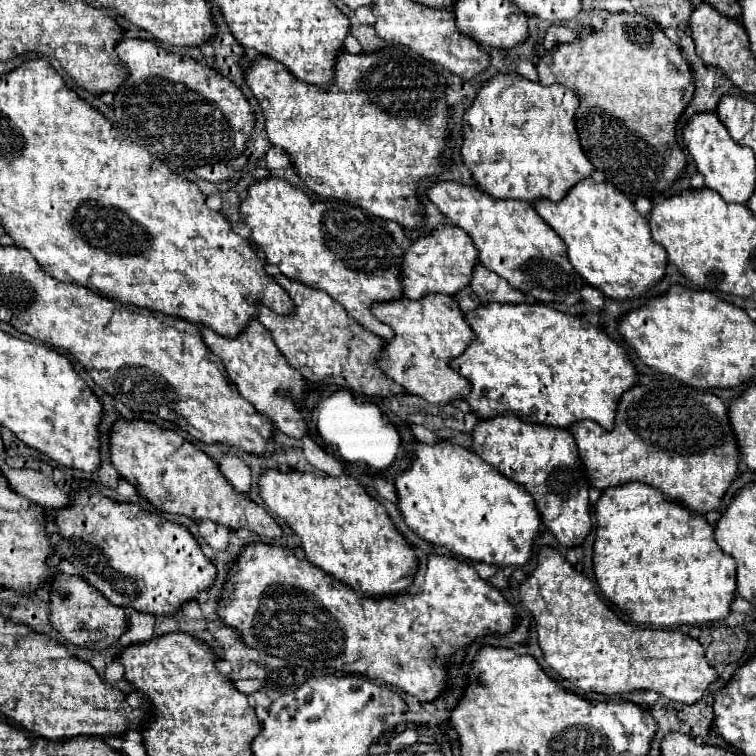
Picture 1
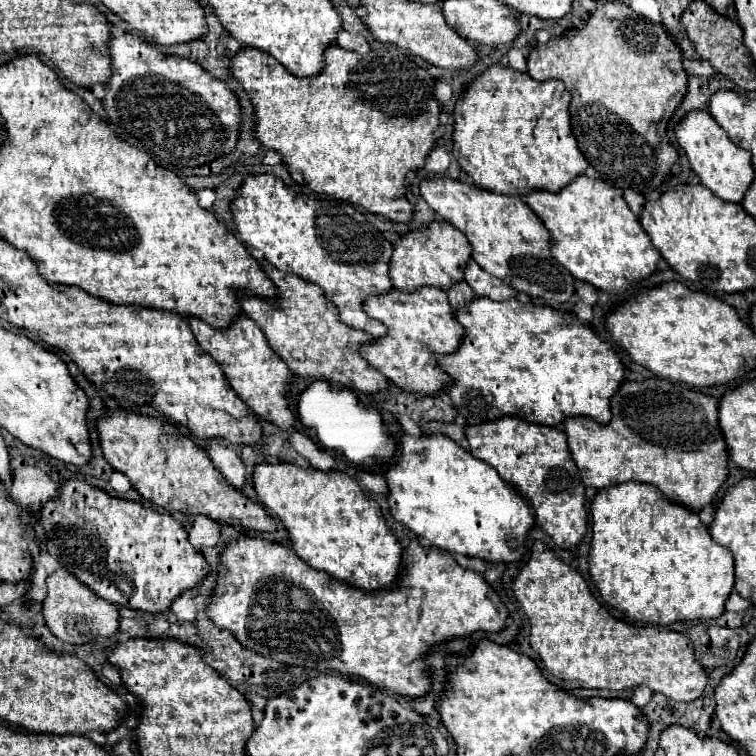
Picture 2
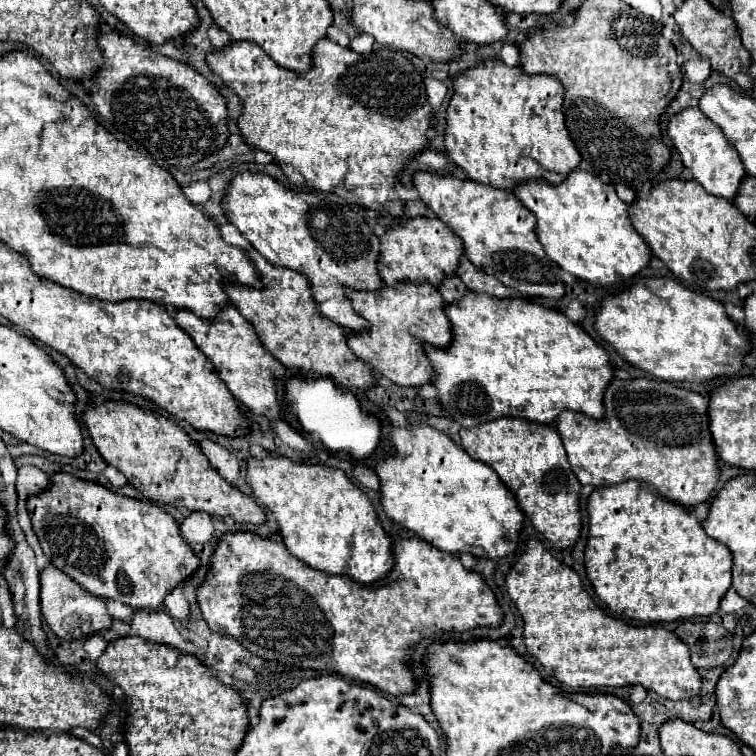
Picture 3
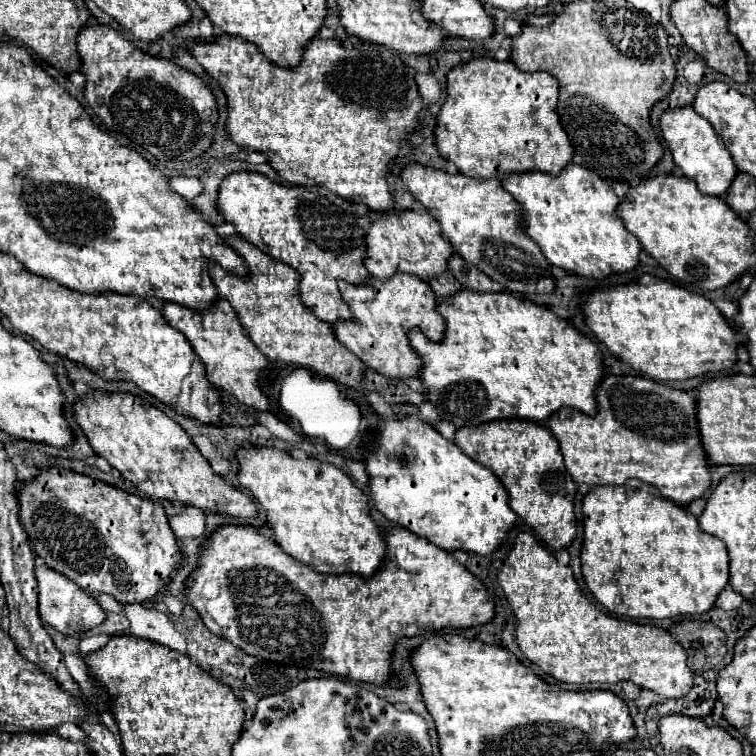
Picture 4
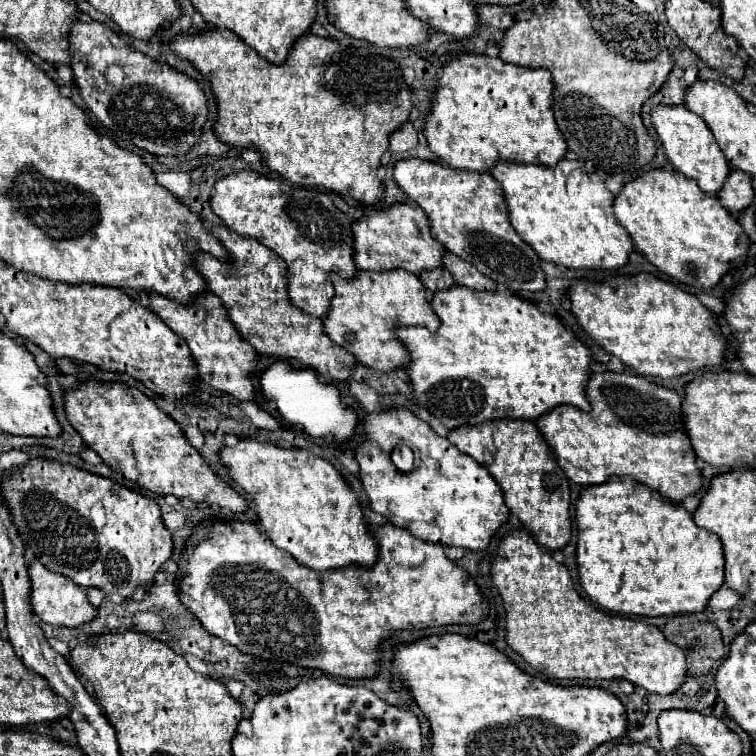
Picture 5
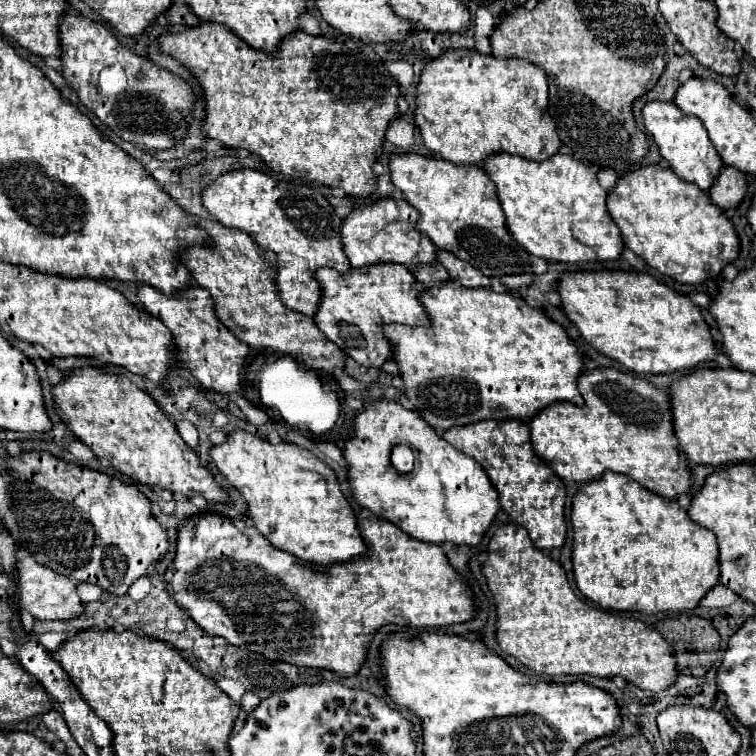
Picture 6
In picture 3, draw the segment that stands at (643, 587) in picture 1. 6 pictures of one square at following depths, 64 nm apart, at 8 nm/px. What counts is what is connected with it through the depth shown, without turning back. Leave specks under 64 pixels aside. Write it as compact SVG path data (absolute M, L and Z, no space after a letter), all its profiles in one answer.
M640 480L594 488L588 498L590 534L584 550L586 576L596 596L614 612L638 622L672 622L692 616L710 616L732 584L732 554L722 542L706 536L692 508L668 502L660 492Z

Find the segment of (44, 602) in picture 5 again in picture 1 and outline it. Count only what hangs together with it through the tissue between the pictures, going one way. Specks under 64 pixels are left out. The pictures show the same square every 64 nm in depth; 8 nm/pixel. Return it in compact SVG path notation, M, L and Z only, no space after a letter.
M58 572L50 586L50 624L72 644L82 648L108 648L118 642L120 634L126 630L126 612L120 606L110 604L98 590L78 576L68 576Z

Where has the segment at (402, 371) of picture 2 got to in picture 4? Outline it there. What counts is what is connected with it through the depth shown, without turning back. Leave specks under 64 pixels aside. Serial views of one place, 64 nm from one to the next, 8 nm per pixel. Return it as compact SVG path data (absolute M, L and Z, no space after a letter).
M394 274L390 282L378 282L370 276L364 284L348 284L338 280L340 296L352 312L352 320L340 320L332 324L336 338L354 352L368 368L390 378L410 378L420 370L420 358L410 348L406 332L420 328L426 336L438 342L444 334L444 318L436 310L436 296L426 282L410 278L410 274Z

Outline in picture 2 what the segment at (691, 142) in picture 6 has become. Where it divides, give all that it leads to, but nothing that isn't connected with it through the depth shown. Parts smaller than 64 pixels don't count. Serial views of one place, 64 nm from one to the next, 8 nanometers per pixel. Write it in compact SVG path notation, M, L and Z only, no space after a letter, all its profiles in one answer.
M692 110L688 112L676 126L674 136L680 144L680 148L686 152L686 158L690 162L690 168L700 178L700 184L712 190L718 198L726 202L740 202L744 192L748 190L750 182L754 180L754 170L750 162L750 154L742 148L738 148L726 132L714 122L714 118L704 110Z

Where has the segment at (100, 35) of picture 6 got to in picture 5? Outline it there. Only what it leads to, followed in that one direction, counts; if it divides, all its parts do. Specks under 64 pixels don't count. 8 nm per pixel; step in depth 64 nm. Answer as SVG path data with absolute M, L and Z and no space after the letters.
M96 20L72 22L68 44L74 84L84 104L126 146L160 156L184 156L198 142L208 108L202 88L192 78L132 50L112 28Z

